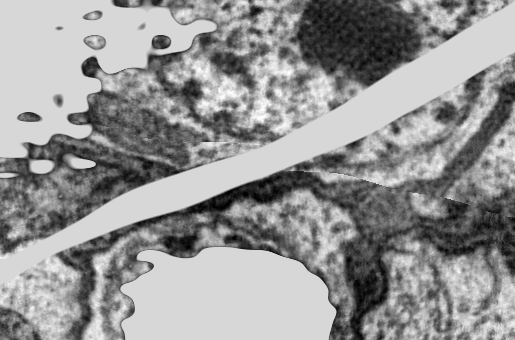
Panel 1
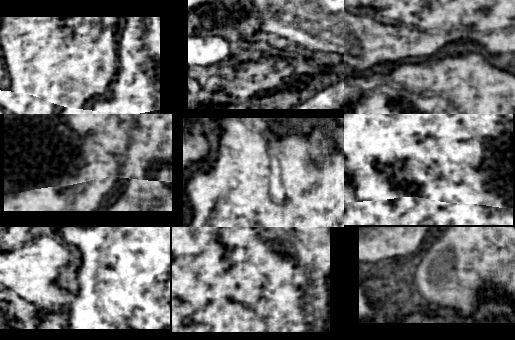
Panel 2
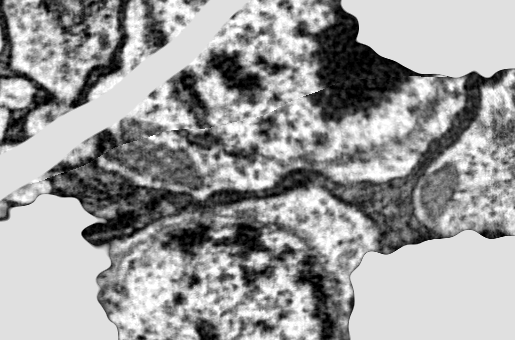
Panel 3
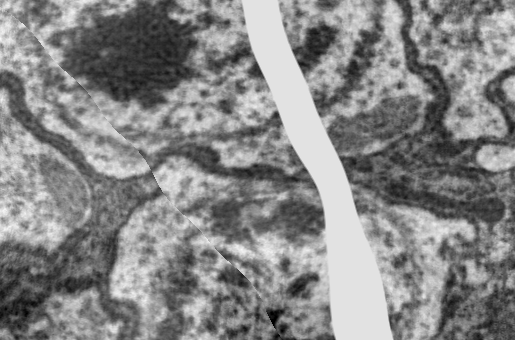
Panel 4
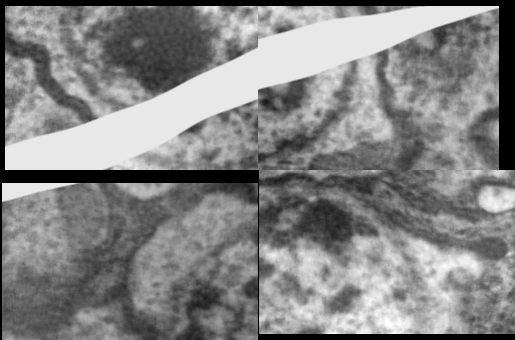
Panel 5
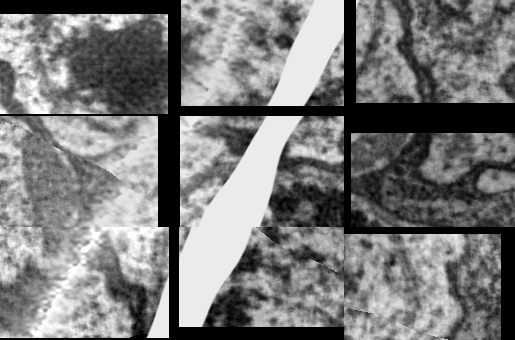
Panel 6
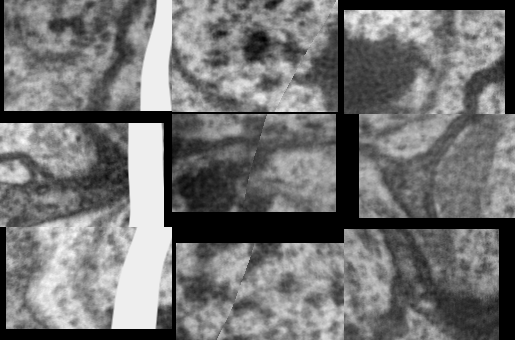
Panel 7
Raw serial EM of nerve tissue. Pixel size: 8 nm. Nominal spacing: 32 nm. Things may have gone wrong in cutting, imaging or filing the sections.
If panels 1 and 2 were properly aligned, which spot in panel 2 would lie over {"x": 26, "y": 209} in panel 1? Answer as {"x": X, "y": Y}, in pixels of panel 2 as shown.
{"x": 221, "y": 99}

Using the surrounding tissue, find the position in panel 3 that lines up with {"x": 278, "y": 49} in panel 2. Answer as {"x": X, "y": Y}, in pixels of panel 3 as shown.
{"x": 103, "y": 187}

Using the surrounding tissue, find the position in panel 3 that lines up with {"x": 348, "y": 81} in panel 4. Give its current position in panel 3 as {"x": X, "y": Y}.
{"x": 197, "y": 106}

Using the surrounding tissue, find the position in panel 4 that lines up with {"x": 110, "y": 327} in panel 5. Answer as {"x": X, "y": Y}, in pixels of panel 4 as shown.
{"x": 83, "y": 319}

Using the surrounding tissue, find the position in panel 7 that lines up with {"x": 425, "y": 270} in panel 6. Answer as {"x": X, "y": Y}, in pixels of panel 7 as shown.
{"x": 77, "y": 250}

